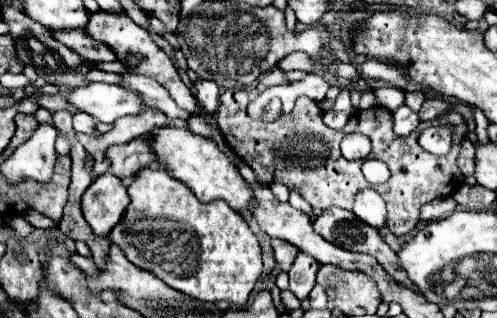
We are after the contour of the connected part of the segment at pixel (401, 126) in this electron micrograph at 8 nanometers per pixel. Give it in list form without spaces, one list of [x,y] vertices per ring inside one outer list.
[[[401,106],[401,108],[397,108],[395,112],[393,112],[393,122],[395,122],[395,134],[399,134],[399,136],[407,136],[407,134],[411,134],[415,128],[417,128],[417,124],[419,124],[419,116],[417,116],[417,112],[413,112],[409,106]]]

